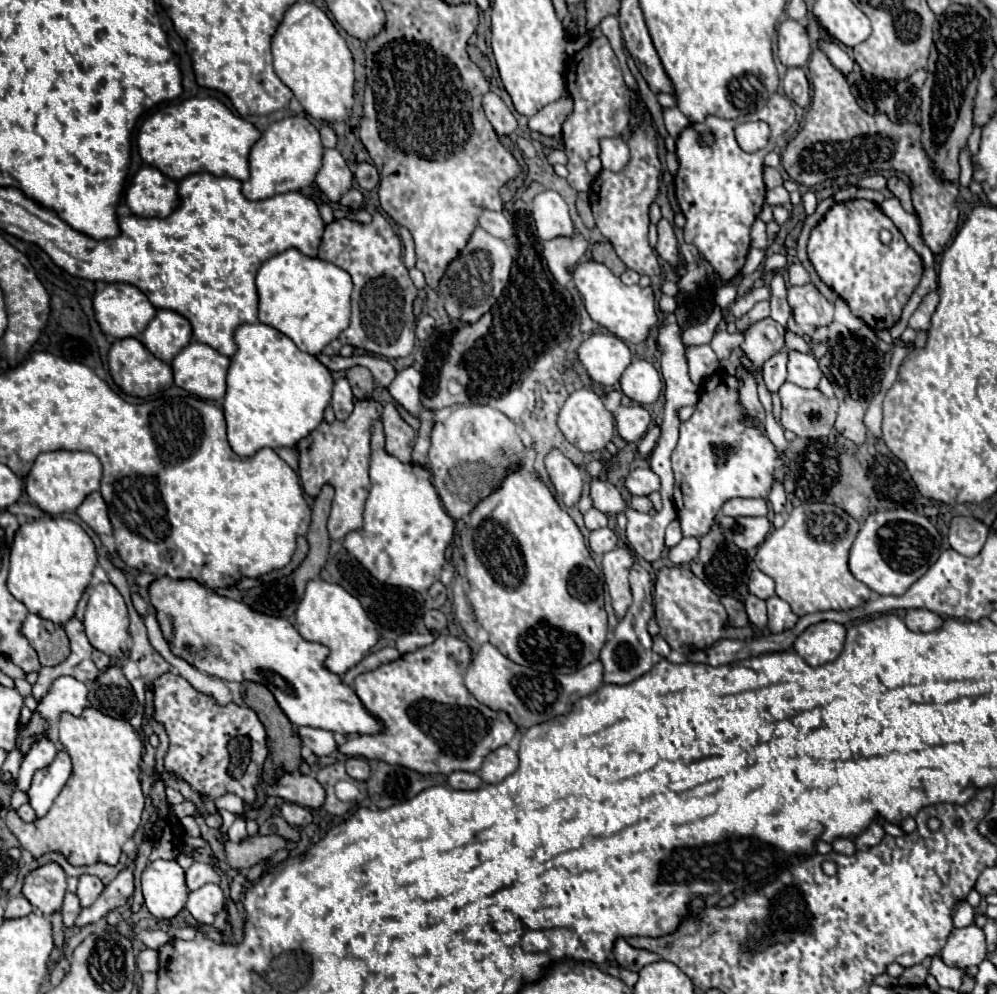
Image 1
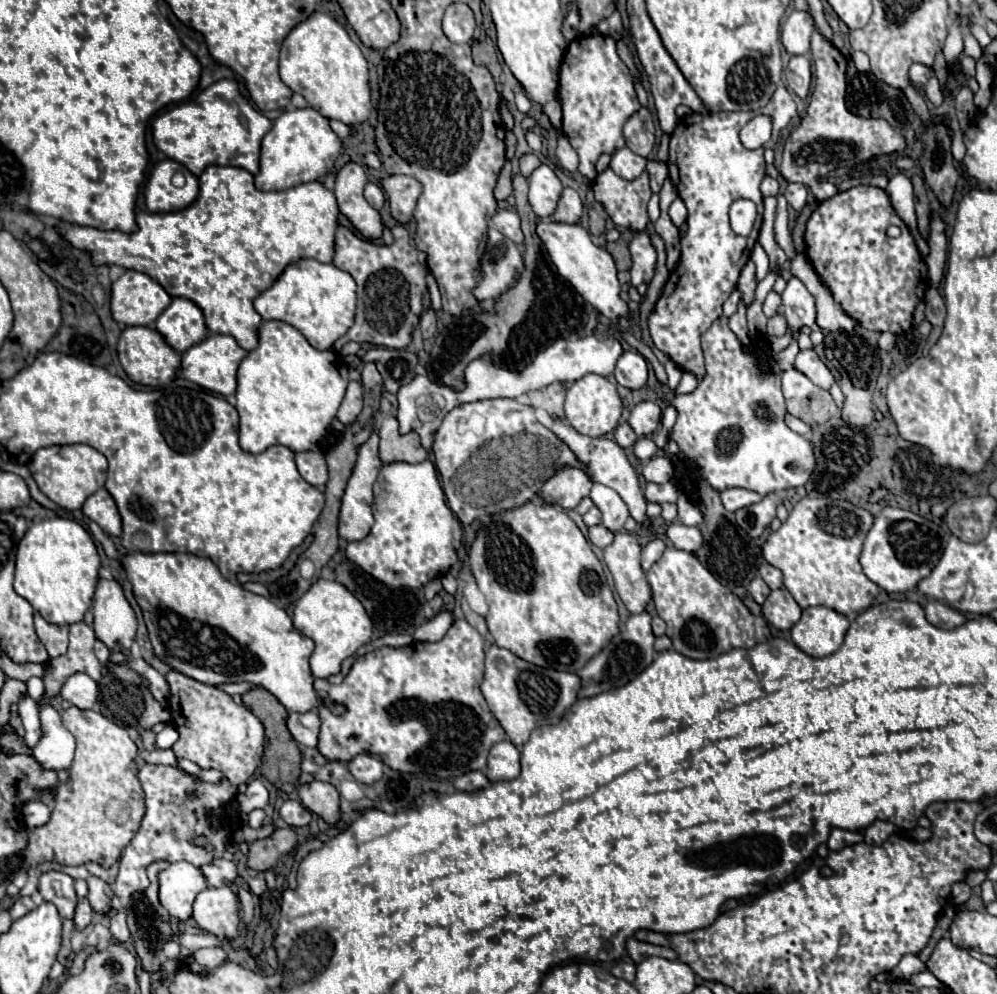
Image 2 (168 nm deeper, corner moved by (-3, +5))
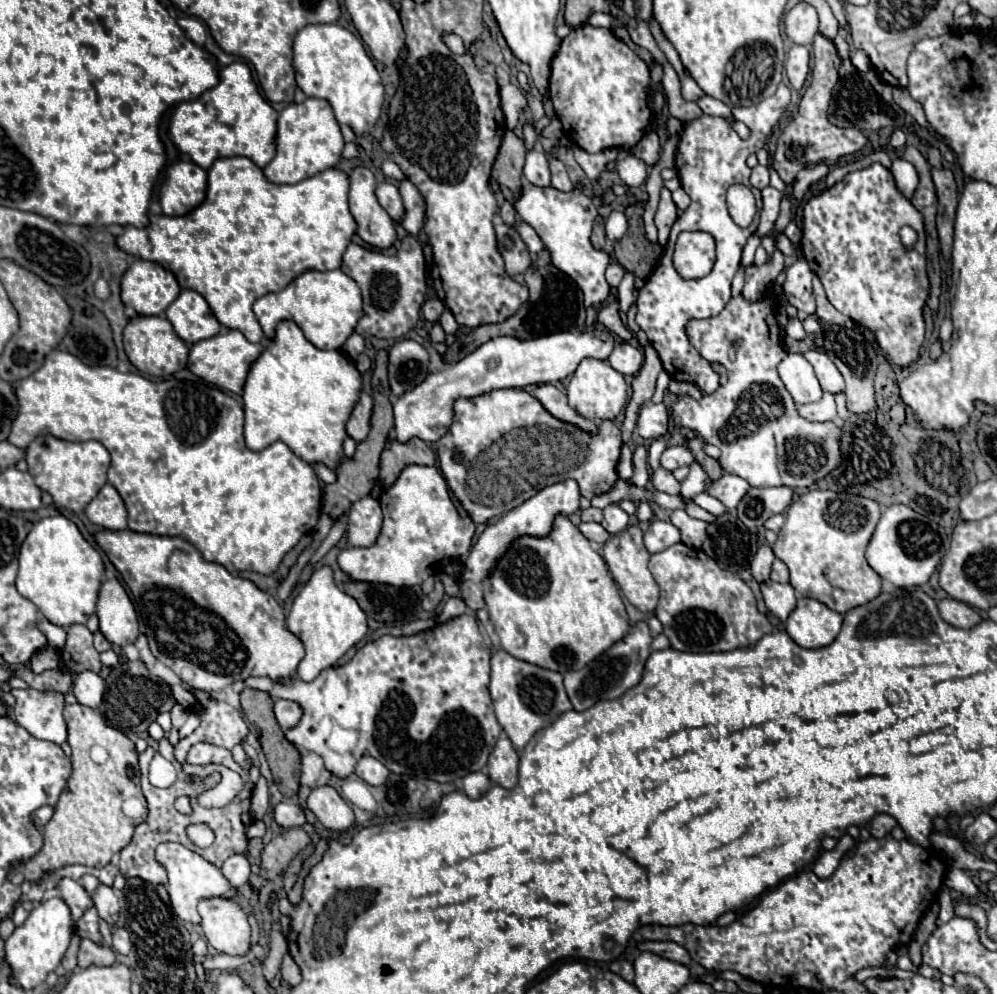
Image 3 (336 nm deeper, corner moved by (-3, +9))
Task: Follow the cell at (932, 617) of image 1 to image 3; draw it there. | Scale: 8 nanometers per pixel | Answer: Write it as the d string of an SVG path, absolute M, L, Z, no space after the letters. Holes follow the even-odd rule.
M949 597L939 601L939 613L949 625L961 627L961 629L971 629L981 623L981 615L973 607Z

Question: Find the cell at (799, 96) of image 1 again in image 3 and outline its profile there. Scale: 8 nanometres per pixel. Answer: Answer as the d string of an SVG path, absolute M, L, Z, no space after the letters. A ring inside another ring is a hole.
M793 45L787 53L787 63L785 63L787 77L795 89L801 89L805 83L805 77L809 73L809 51L803 45Z

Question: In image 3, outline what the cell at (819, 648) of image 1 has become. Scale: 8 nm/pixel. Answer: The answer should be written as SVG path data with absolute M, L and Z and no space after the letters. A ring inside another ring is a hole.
M799 597L797 607L785 621L785 629L797 645L805 649L817 649L829 645L839 635L841 623L843 615L829 609L821 601Z

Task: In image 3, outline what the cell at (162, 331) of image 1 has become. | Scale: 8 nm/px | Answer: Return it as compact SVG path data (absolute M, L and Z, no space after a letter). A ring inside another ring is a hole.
M183 289L179 293L179 297L167 307L165 317L187 345L215 337L223 329L207 301L191 289Z

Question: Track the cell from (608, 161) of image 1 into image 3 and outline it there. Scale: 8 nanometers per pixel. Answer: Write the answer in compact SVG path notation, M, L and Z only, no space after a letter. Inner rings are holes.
M627 155L623 161L617 163L617 173L627 187L641 187L647 179L647 165L633 155Z

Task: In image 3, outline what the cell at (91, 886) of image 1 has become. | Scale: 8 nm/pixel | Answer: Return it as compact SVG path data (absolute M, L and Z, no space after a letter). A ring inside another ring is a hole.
M101 885L97 893L93 893L93 901L99 911L99 917L105 919L109 925L113 925L119 917L119 899L113 893L113 889L107 885Z

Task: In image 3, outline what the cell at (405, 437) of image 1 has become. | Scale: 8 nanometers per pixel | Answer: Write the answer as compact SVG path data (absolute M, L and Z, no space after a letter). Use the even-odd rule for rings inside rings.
M411 439L407 443L393 441L391 447L385 449L381 455L379 479L383 487L389 489L389 485L393 485L397 473L401 473L405 465L435 465L435 461L437 459L433 449L427 447L427 443L423 443L421 439Z

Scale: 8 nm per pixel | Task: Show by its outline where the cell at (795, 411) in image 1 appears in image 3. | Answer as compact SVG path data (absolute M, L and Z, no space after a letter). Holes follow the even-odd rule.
M789 353L779 363L779 377L783 379L787 391L793 395L795 403L799 405L819 401L823 395L819 381L815 377L815 371L803 355Z

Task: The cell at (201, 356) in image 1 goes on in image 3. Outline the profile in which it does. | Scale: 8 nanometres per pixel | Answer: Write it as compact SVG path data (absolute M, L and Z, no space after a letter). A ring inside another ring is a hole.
M223 331L211 339L205 339L205 341L199 341L195 345L191 345L191 351L189 351L189 369L205 379L207 383L213 383L217 385L219 389L225 389L225 391L231 391L231 393L241 393L243 391L243 385L247 381L247 373L251 369L251 363L265 351L265 345L261 343L251 343L245 339L245 335L241 331Z

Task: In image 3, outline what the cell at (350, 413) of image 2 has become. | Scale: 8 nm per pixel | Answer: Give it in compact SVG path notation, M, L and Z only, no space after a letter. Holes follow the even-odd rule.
M365 391L361 393L359 403L355 405L351 419L347 423L347 433L351 439L355 439L357 443L365 441L365 437L369 435L369 421L371 421L371 411L373 411L373 399L371 395L367 395Z

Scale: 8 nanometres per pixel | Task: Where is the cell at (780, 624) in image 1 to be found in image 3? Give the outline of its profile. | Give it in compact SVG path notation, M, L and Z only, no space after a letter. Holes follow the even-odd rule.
M767 579L761 583L761 593L767 609L781 621L785 621L789 613L795 609L797 597L795 597L795 589L789 583L775 583Z

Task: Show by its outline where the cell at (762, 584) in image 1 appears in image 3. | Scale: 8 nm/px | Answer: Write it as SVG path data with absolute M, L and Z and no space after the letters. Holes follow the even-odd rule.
M775 559L771 569L771 579L777 583L789 583L789 569L781 559Z

